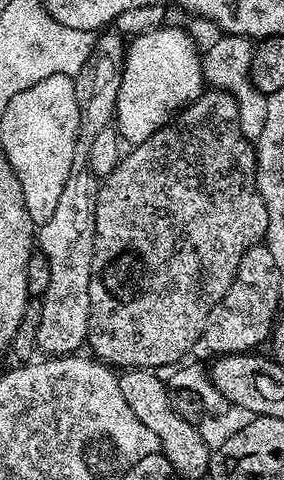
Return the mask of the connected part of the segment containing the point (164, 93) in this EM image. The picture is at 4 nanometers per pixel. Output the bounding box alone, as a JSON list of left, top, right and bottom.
[115,25,207,144]

